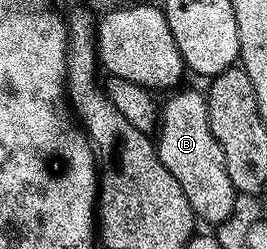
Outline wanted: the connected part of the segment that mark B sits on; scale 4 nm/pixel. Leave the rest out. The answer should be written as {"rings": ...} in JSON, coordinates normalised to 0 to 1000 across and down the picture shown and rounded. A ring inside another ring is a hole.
{"rings":[[[648,361],[618,394],[633,398],[618,414],[610,406],[596,434],[592,522],[577,542],[584,610],[607,663],[622,663],[622,679],[637,679],[652,727],[667,727],[667,743],[682,743],[682,775],[697,775],[697,807],[712,807],[712,839],[734,859],[738,884],[764,892],[768,880],[779,896],[839,896],[884,847],[891,775],[876,759],[876,727],[861,727],[861,695],[846,695],[846,631],[831,618],[831,582],[816,582],[801,534],[787,518],[779,402],[768,369],[760,361],[689,361]]]}

